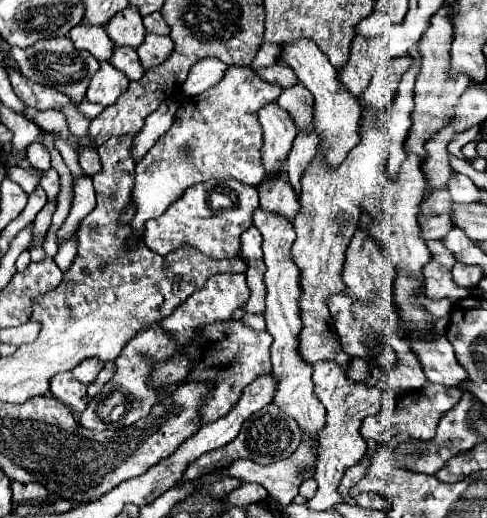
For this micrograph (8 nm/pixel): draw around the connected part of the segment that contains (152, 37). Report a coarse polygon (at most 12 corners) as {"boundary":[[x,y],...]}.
{"boundary":[[146,34],[136,48],[146,70],[162,64],[174,50],[170,36]]}

